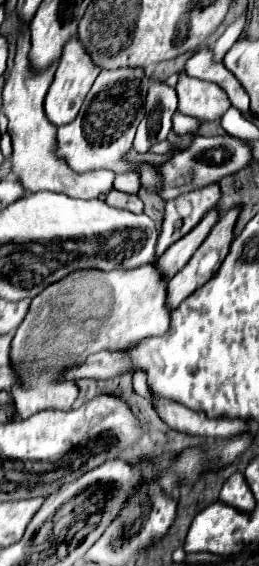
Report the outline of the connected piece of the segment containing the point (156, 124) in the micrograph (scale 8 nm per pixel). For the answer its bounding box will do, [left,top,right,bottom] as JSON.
[134,80,178,152]

